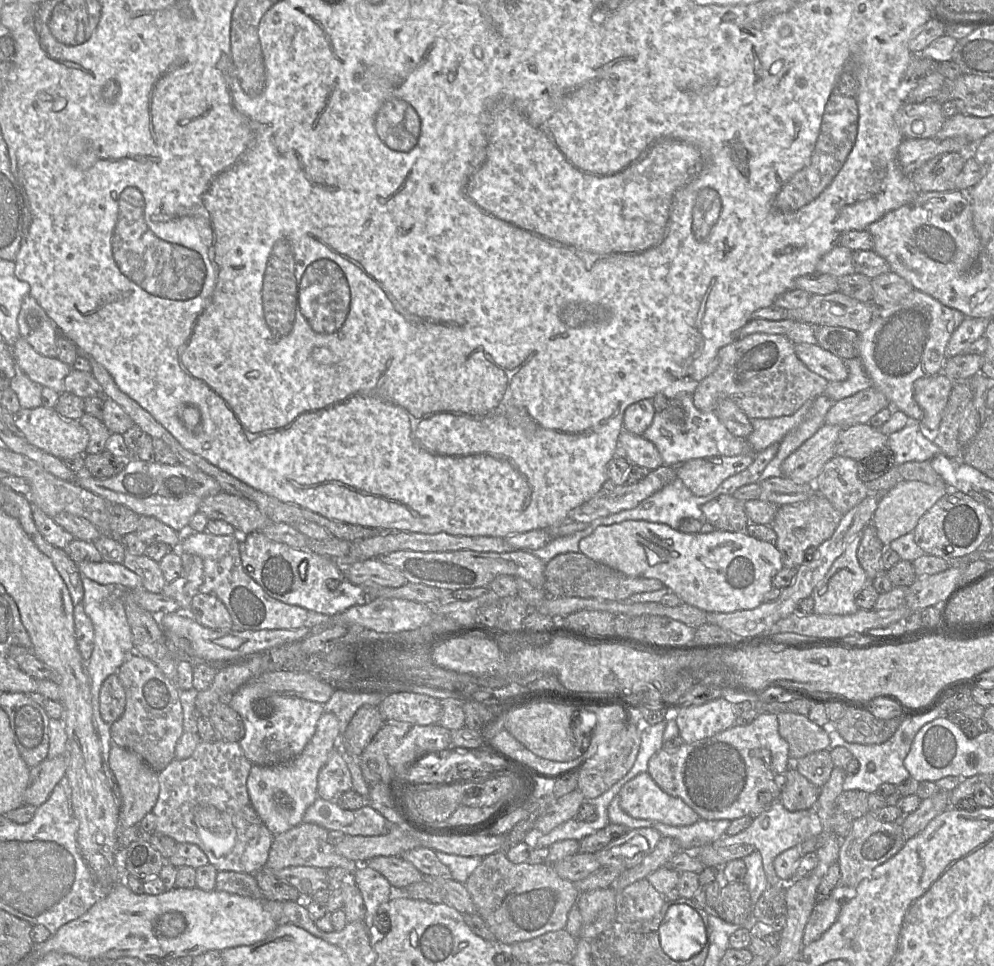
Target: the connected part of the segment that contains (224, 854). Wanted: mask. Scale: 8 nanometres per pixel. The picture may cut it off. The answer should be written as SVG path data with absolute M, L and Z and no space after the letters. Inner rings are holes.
M224 740L201 741L190 757L183 760L174 758L158 774L160 791L152 809L156 816L154 833L170 836L177 843L199 846L218 871L254 874L264 868L274 835L256 813L248 795L247 778L252 765L239 742Z

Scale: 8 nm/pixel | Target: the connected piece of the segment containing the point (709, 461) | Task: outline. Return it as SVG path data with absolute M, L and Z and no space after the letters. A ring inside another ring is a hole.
M750 451L736 456L689 460L676 467L677 477L695 496L707 496L726 479L750 466L755 454Z

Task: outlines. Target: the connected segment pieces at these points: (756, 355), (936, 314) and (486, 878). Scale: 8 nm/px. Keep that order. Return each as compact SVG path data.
M753 333L719 349L716 369L698 384L692 397L694 406L702 412L714 412L719 399L729 398L749 419L768 419L792 415L806 401L822 395L827 386L825 378L809 370L797 357L795 344L785 334Z
M913 289L899 302L876 307L869 326L859 334L859 358L863 368L872 382L872 386L882 392L888 399L890 406L905 413L917 421L923 418L923 410L913 395L913 383L923 377L933 376L942 372L946 356L946 346L953 332L966 316L959 310L949 308L932 296Z
M504 851L483 858L465 882L477 914L494 934L499 947L527 941L547 932L565 929L568 913L580 895L576 885L562 879L550 863L514 864Z

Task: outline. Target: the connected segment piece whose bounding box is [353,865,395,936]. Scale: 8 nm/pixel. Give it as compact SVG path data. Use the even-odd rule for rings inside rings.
M360 865L357 868L357 870L353 873L353 877L354 877L354 883L358 887L358 889L363 897L364 906L366 909L366 916L363 921L365 922L366 926L368 926L368 936L369 936L369 926L371 926L374 916L376 915L380 906L382 904L387 904L388 901L394 896L395 890L392 888L392 886L390 885L388 880L383 875L381 875L379 872L377 872L376 870L374 870L366 865Z

